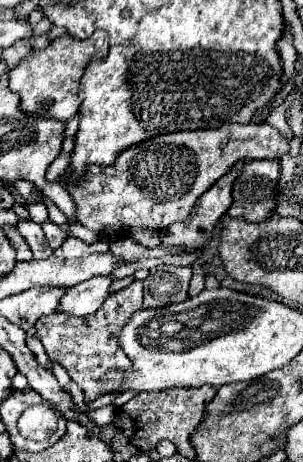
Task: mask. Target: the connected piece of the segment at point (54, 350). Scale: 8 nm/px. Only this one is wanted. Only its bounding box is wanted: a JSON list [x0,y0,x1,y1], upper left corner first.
[34,281,142,403]

